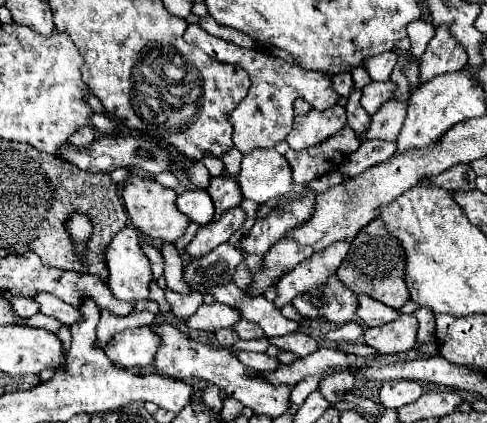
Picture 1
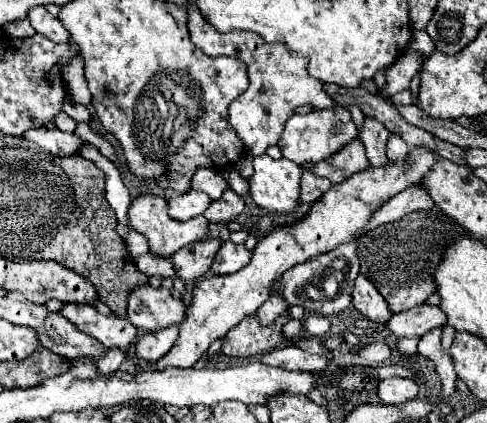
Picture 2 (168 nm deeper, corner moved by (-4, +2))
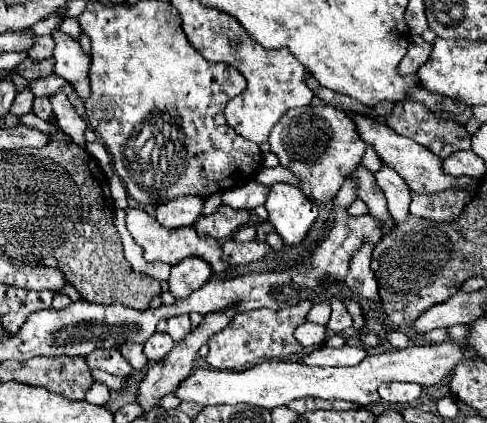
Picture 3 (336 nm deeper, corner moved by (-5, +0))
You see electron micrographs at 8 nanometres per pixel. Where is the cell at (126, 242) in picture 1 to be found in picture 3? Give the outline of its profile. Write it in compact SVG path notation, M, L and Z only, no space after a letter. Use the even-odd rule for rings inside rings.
M176 315L176 317L164 319L156 327L158 333L170 333L174 337L174 343L180 343L190 333L190 329L192 327L190 327L190 317L188 315Z

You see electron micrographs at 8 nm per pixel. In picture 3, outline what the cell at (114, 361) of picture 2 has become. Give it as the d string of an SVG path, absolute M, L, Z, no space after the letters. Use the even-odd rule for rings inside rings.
M94 381L92 387L90 387L88 393L86 393L86 401L94 403L94 405L106 405L108 399L110 399L110 389L106 387L106 383Z

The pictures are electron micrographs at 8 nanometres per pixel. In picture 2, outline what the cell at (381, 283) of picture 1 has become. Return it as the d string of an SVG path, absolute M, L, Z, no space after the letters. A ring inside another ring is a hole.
M433 209L433 213L409 213L401 221L381 225L359 239L357 255L361 261L361 273L379 289L391 313L409 311L425 303L427 297L437 291L433 269L437 269L449 245L461 235L469 235L469 231L437 209Z

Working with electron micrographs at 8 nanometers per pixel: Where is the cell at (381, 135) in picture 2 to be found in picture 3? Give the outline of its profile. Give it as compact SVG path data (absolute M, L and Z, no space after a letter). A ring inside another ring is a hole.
M382 163L380 171L376 171L374 177L376 177L378 187L384 191L386 199L388 199L390 215L394 217L396 223L402 223L408 217L408 205L410 205L410 189L408 189L408 185L386 163Z

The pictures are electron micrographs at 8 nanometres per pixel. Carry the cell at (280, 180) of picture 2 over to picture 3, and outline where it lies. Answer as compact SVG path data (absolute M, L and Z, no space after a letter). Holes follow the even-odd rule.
M274 183L264 207L276 233L288 245L298 245L318 217L316 203L310 201L298 187L288 183Z

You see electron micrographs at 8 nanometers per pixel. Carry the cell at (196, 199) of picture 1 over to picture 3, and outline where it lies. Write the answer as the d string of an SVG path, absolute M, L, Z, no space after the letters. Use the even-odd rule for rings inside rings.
M184 195L162 203L156 209L156 219L160 225L168 229L178 229L178 227L194 225L194 221L202 215L202 209L204 209L202 199L194 195Z

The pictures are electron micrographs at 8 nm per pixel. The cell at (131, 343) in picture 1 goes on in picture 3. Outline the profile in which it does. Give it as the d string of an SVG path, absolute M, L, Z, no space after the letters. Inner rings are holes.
M154 333L154 335L144 343L144 355L146 355L150 361L160 361L172 347L174 347L174 341L170 339L170 335Z

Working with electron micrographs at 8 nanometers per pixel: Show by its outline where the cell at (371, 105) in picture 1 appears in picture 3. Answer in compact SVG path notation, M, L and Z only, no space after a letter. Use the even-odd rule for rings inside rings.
M412 37L408 53L398 65L398 73L402 73L404 77L406 75L416 75L416 71L428 61L430 53L432 53L432 47L422 37Z

